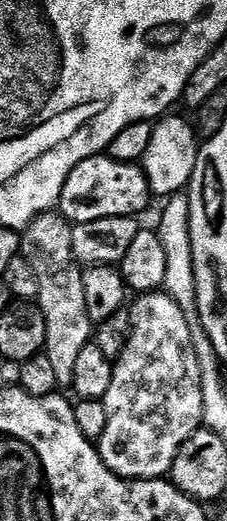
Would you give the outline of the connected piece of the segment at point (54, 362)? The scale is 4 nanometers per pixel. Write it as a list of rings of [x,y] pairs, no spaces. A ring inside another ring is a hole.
[[[60,213],[39,216],[24,228],[21,255],[29,262],[37,278],[36,302],[47,321],[47,341],[43,354],[55,369],[58,388],[72,388],[79,353],[83,353],[83,349],[94,338],[95,325],[87,317],[87,297],[83,297],[83,271],[73,258],[73,227],[69,220]]]

